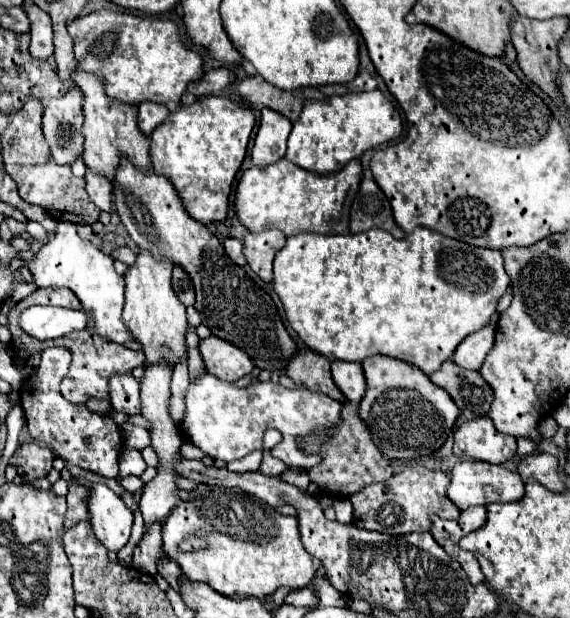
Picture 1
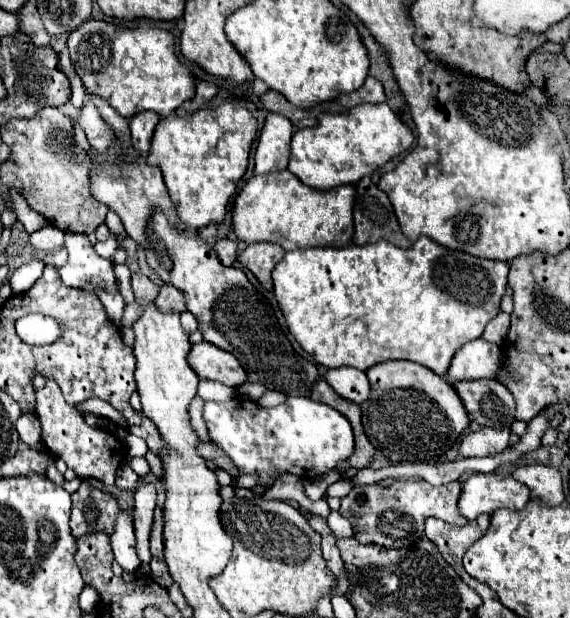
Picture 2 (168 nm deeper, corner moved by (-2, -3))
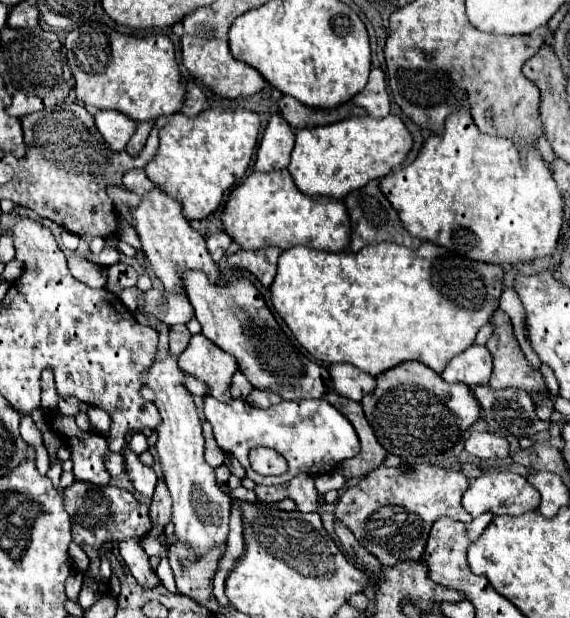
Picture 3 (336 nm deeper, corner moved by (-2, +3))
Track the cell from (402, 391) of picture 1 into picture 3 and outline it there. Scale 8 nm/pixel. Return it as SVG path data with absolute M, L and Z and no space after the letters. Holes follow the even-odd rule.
M402 362L376 376L376 390L362 398L364 414L378 442L396 456L432 456L458 442L480 418L480 406L466 384L448 384L422 362Z

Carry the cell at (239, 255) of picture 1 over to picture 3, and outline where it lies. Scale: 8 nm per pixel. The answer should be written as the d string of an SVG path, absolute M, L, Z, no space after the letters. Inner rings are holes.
M216 232L206 240L206 244L208 244L208 252L210 252L212 260L220 262L220 258L226 254L228 246L232 244L232 238L226 232Z

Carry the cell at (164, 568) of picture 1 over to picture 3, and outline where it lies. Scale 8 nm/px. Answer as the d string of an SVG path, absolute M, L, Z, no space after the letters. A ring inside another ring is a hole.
M160 478L160 482L158 482L158 486L156 486L156 494L154 494L154 498L152 498L152 502L150 502L150 520L152 520L152 528L164 528L170 520L170 492L166 490L166 484L162 482L162 478Z

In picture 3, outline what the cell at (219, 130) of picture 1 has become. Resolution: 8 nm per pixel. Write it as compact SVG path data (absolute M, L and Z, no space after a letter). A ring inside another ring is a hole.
M210 108L194 118L176 112L166 126L160 128L160 146L156 156L144 168L146 176L152 182L158 182L166 194L182 202L188 220L202 220L220 206L224 192L236 186L246 174L258 142L258 132L258 114L244 108Z

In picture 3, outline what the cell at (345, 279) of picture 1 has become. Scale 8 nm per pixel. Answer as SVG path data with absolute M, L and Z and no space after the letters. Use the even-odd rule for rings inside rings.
M428 240L418 250L392 242L372 244L360 252L326 252L294 246L278 258L278 272L270 292L276 312L284 318L296 340L324 364L348 362L376 376L400 362L416 360L442 374L448 360L466 350L478 330L498 310L498 298L504 290L502 278L504 270L500 264L462 258Z

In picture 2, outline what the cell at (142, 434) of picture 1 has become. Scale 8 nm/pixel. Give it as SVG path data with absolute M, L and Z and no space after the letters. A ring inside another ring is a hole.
M128 434L128 436L126 436L126 440L124 440L124 444L126 444L128 458L134 458L134 456L144 456L144 454L148 452L146 442L144 442L142 438L134 436L134 434Z

